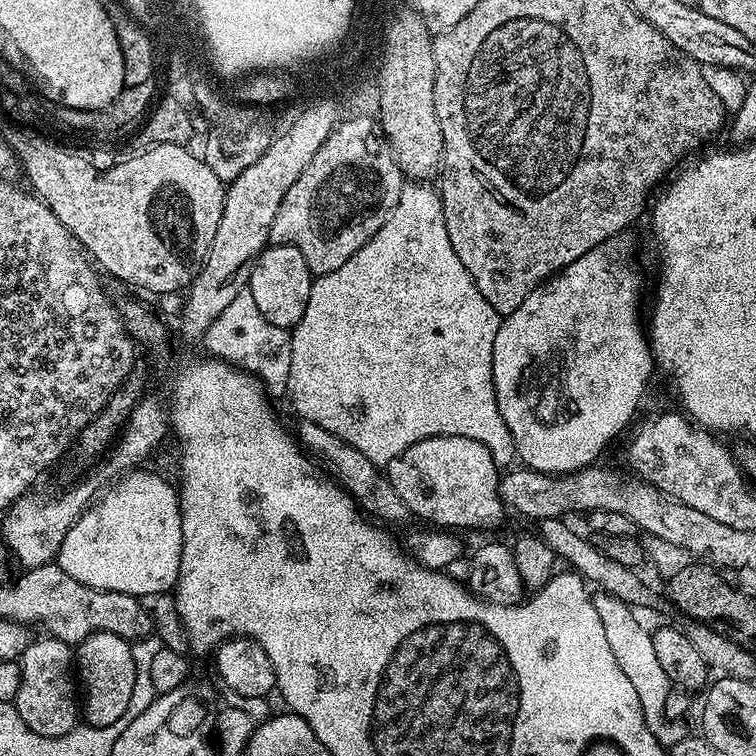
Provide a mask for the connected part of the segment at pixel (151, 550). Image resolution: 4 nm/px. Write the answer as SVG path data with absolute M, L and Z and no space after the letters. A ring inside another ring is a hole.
M133 470L117 479L108 493L89 504L66 534L60 547L58 563L70 578L78 578L91 588L121 592L141 598L167 593L175 585L180 573L180 501L175 487L159 480L152 472ZM160 532L164 532L164 552L168 557L160 560Z

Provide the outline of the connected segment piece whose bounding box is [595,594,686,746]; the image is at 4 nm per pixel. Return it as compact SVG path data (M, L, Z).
M607 594L595 597L598 618L602 618L602 630L606 630L606 643L614 654L614 662L622 666L622 674L630 678L634 690L638 694L638 702L642 702L642 714L648 723L648 729L655 734L656 739L665 746L671 746L685 739L684 724L673 722L664 714L664 707L668 705L668 689L670 681L666 678L666 670L658 662L654 655L654 642L652 633L646 627L640 625L640 620L634 608L624 601Z

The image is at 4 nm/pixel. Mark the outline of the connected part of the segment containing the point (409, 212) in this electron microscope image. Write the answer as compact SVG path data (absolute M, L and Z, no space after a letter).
M428 182L405 183L402 194L398 194L398 206L394 206L382 230L378 230L378 234L374 234L374 238L370 238L370 242L366 242L366 246L362 246L358 254L342 262L338 270L330 270L330 274L313 279L310 286L310 302L306 302L306 314L302 314L302 318L290 332L292 345L287 399L292 399L293 406L301 412L299 415L303 419L317 423L330 434L336 435L342 442L361 451L377 466L386 466L391 460L396 460L410 446L414 446L414 442L422 442L431 436L461 436L474 438L474 442L482 442L482 446L490 450L496 467L501 470L507 469L517 459L516 447L514 438L498 410L492 377L494 334L498 334L501 319L494 306L490 306L490 302L482 298L482 290L478 290L474 278L470 278L462 258L454 254L454 246L446 230L444 207L440 201L439 191Z

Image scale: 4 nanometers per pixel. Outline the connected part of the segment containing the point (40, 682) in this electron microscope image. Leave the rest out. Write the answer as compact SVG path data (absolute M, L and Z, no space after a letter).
M45 635L43 639L33 639L31 646L20 655L20 685L14 703L22 722L26 722L26 726L30 726L34 734L61 736L77 728L82 716L82 704L78 699L78 673L74 667L74 648L57 636Z

